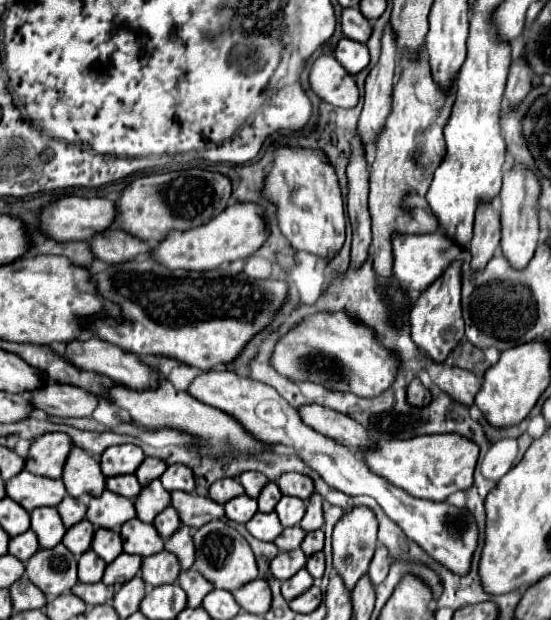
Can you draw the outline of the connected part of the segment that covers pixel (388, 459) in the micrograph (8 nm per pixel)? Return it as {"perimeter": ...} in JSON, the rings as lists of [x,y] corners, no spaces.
{"perimeter":[[[419,435],[405,441],[379,439],[371,447],[363,447],[359,453],[373,473],[403,487],[409,495],[417,499],[445,501],[451,493],[471,487],[479,447],[461,435]]]}

